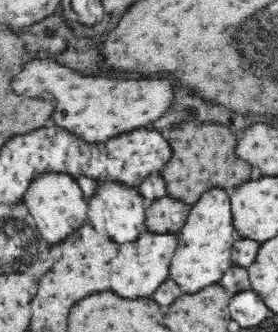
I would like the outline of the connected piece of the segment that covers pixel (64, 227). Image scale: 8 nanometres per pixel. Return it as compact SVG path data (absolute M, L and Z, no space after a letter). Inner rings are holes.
M46 173L34 177L24 191L22 200L31 215L31 220L36 223L40 235L48 243L60 243L78 229L82 223L87 223L88 200L77 182L77 178L66 173Z

